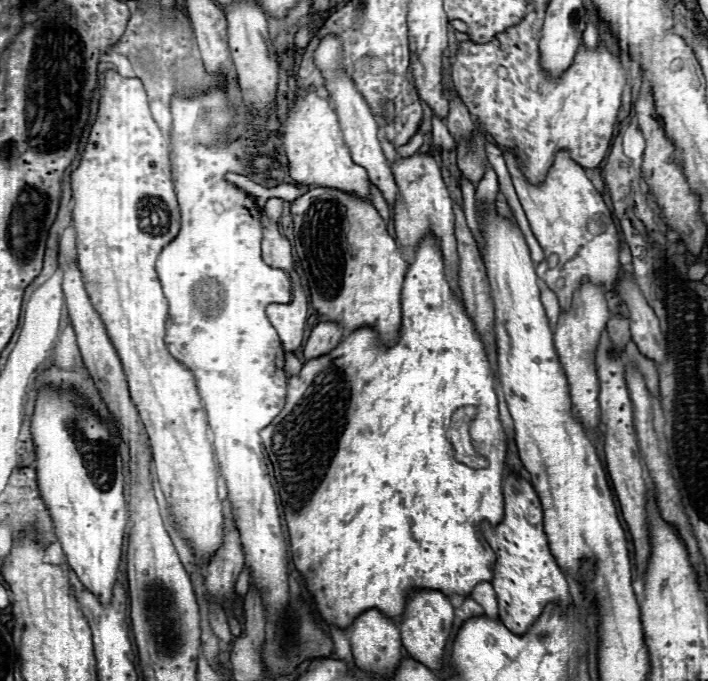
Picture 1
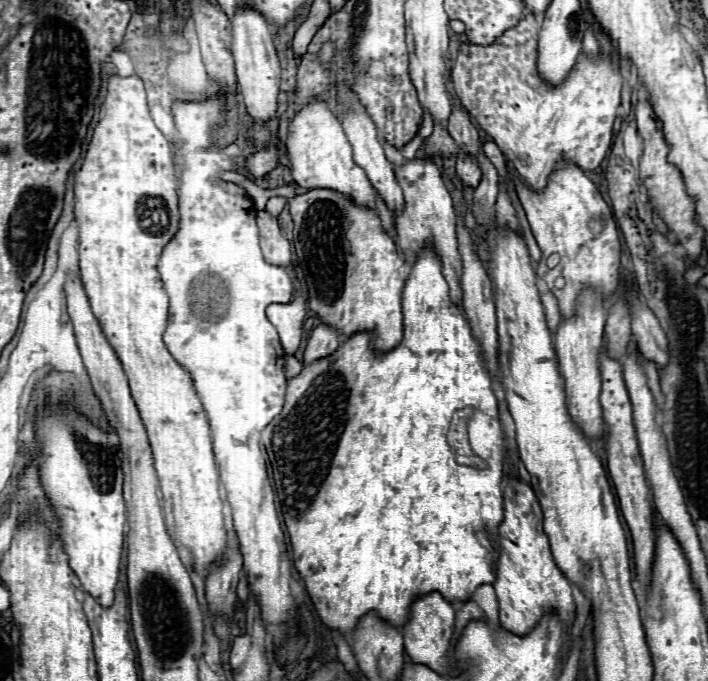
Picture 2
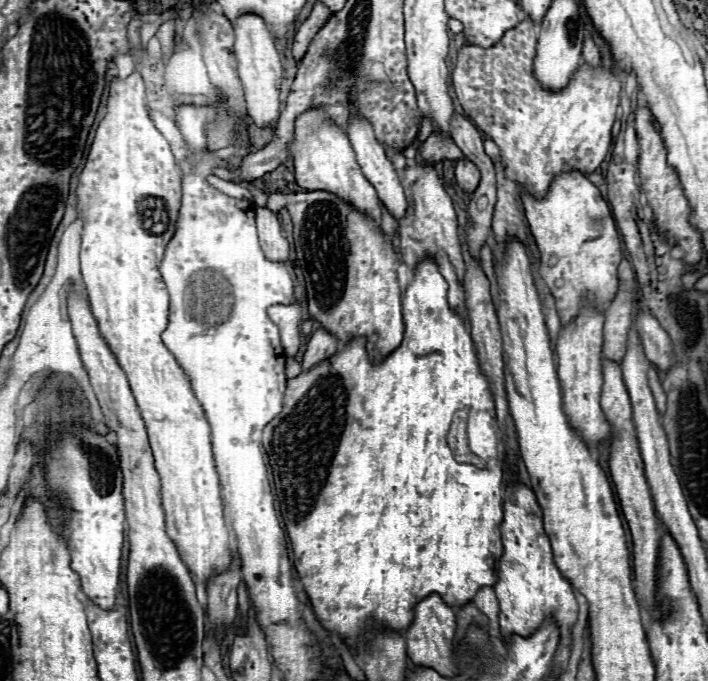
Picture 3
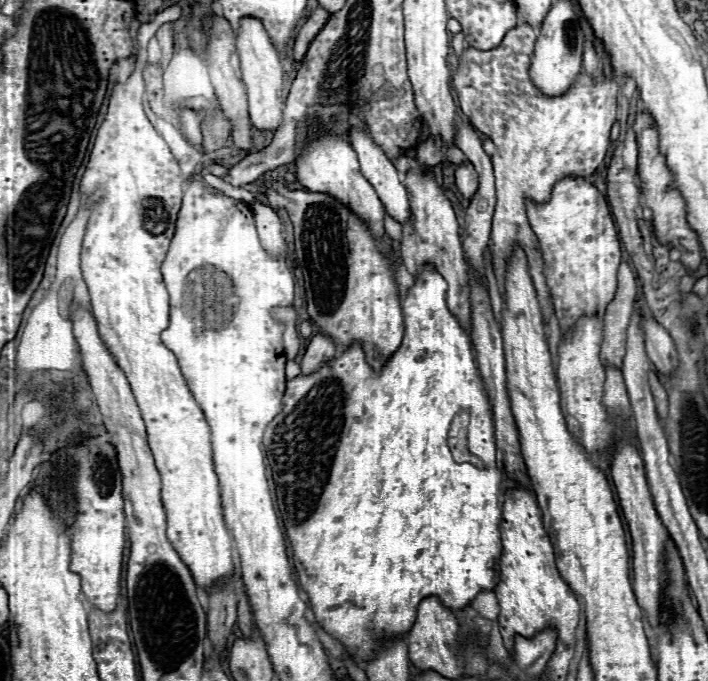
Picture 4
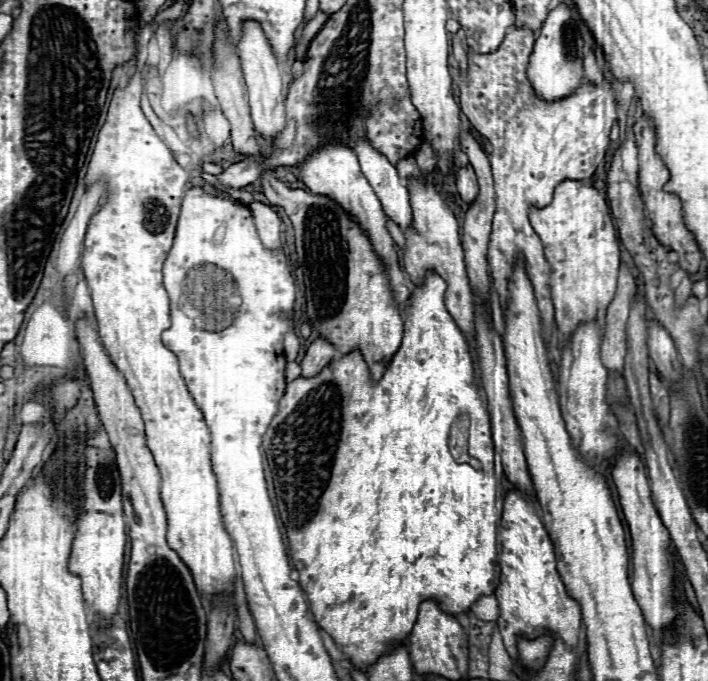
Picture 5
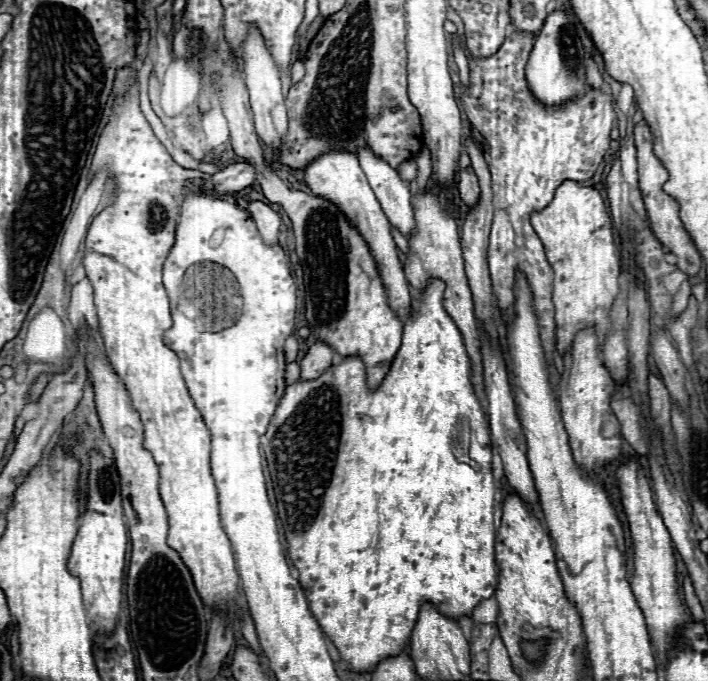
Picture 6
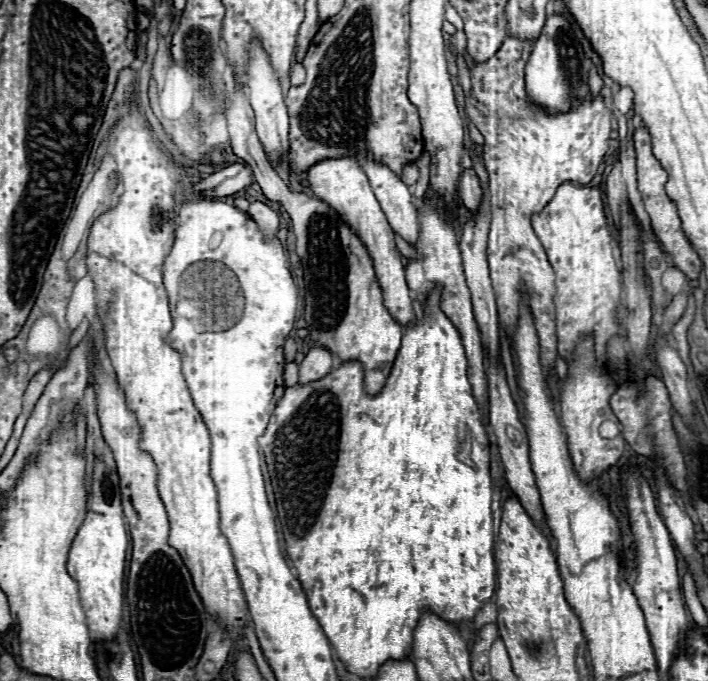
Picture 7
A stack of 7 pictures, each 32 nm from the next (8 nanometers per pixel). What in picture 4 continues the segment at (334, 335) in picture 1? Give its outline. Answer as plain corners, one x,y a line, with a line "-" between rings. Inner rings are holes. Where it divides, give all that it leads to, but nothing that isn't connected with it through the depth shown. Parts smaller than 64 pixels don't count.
318,332
316,336
312,336
306,354
302,358
302,374
310,374
314,370
318,370
322,364
326,364
330,358
336,356
336,344
330,336

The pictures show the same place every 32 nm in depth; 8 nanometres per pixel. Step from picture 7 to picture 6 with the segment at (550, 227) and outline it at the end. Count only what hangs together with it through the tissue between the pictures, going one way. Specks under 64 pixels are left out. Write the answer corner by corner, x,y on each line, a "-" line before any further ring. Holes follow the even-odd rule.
566,180
556,188
554,200
540,212
530,214
532,226
540,236
546,258
554,270
554,306
558,352
564,354
576,332
596,324
598,342
602,344
610,330
610,306
618,294
620,256
614,244
612,222
600,192
582,182

